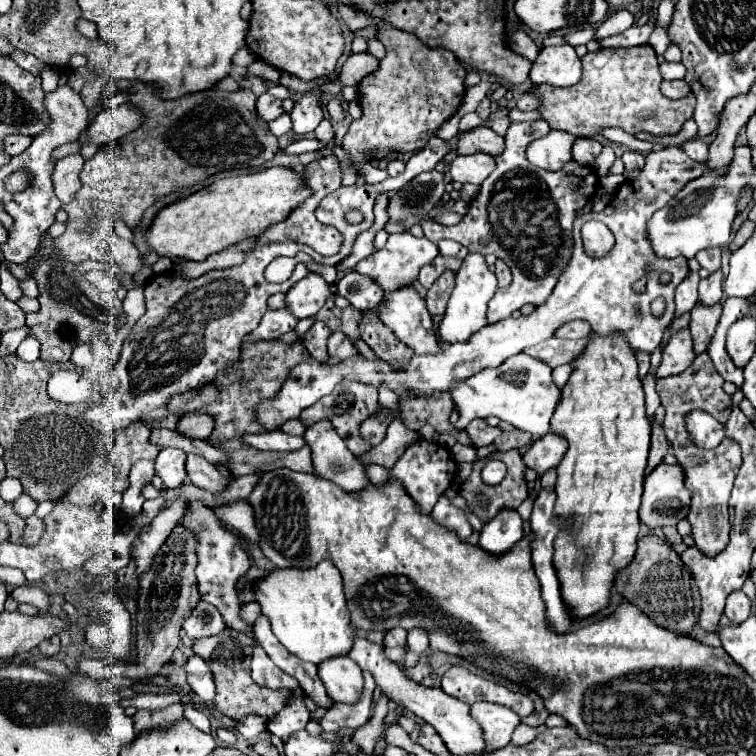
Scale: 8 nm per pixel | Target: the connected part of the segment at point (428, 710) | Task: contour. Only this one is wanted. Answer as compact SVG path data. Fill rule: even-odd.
M356 632L356 638L354 638L354 644L352 644L352 650L348 652L348 656L352 660L358 662L358 666L366 672L370 672L376 680L376 686L382 690L382 694L396 702L398 706L414 712L418 718L422 718L424 722L432 724L436 728L436 732L442 736L444 744L448 746L448 750L452 754L470 754L470 752L482 752L486 748L484 744L484 738L482 738L482 730L478 726L476 720L472 720L470 712L468 712L468 704L444 694L442 690L438 688L430 688L430 686L422 686L422 684L416 684L396 662L388 660L386 654L384 654L384 646L382 644L374 644L370 642L366 636L360 636Z

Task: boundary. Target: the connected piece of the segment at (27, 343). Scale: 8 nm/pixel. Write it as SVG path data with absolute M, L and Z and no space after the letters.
M28 336L28 338L24 338L22 344L18 346L16 354L18 354L22 360L26 360L26 362L34 362L34 360L40 358L40 342L36 342L36 340L32 340L32 336Z

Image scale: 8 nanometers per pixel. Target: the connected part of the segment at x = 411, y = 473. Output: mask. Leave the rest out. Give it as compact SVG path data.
M418 438L414 444L411 444L412 446L408 446L404 454L396 460L396 464L392 466L392 476L404 484L406 492L414 498L420 510L428 512L436 504L436 498L452 484L456 474L456 462L452 460L450 450L445 446L438 442L419 439L422 438Z

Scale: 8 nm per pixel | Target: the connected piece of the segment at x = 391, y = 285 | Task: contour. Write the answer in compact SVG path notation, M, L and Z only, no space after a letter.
M410 232L390 234L386 246L384 246L382 250L370 254L368 258L360 260L354 270L360 272L360 274L364 274L364 276L374 278L374 282L376 282L378 286L382 286L384 294L388 296L390 290L400 290L400 286L412 286L412 284L416 282L418 270L420 270L424 264L432 262L436 256L438 256L438 246L436 246L434 242L430 242L430 240L426 240L426 238L416 238L416 236L412 236Z

